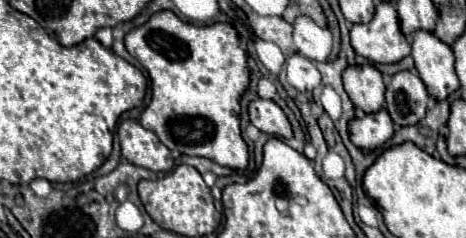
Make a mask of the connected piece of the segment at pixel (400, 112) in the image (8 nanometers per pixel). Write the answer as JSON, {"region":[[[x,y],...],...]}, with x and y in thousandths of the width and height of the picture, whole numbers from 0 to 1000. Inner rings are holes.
{"region":[[[863,294],[841,319],[828,370],[828,462],[837,471],[845,521],[897,521],[914,479],[914,445],[918,378],[897,311]]]}

